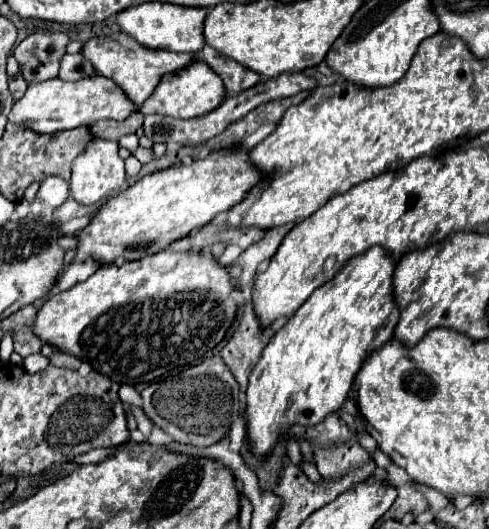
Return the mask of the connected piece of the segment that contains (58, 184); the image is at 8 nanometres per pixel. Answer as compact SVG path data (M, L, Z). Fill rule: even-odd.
M50 176L40 184L36 198L28 204L28 212L38 216L50 208L58 208L60 204L64 204L66 198L68 198L68 182L58 176Z

